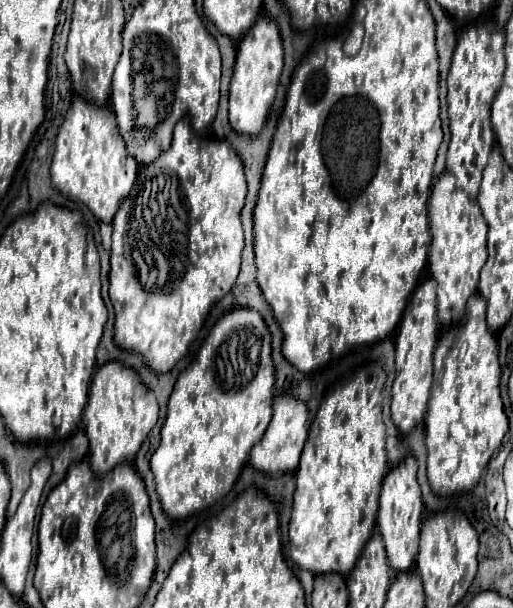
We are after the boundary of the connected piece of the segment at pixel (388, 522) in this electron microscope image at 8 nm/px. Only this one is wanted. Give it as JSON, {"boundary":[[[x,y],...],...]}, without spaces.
{"boundary":[[[412,456],[406,458],[384,478],[380,492],[380,508],[376,524],[386,546],[388,564],[396,572],[412,570],[418,554],[418,536],[422,526],[422,498],[420,498],[420,484],[416,480],[416,470],[418,470],[416,460]]]}

